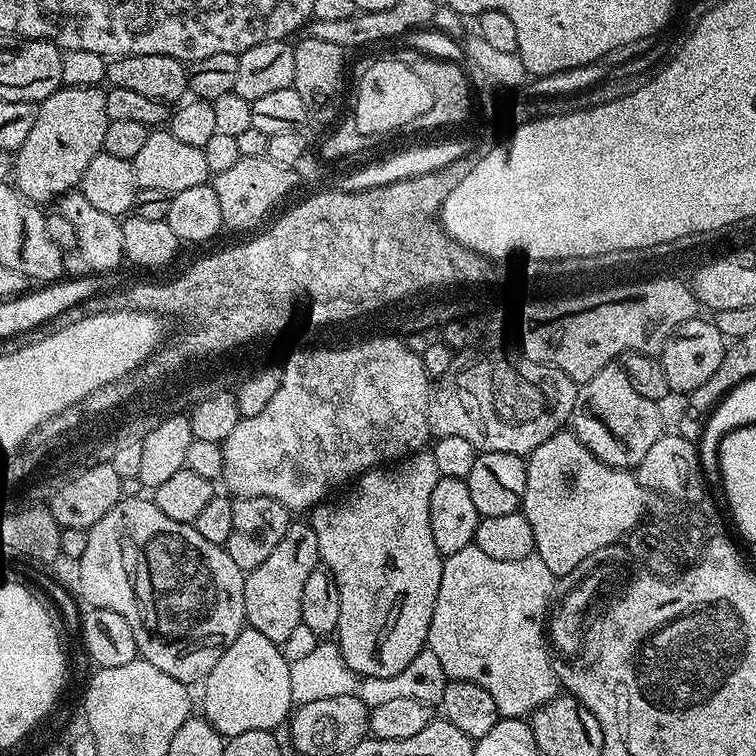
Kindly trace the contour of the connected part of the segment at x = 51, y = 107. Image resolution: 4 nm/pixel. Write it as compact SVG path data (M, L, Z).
M61 86L54 94L39 101L36 121L30 135L14 153L14 187L26 199L41 206L47 200L73 191L79 185L90 158L100 153L108 125L106 91L103 87L69 88Z

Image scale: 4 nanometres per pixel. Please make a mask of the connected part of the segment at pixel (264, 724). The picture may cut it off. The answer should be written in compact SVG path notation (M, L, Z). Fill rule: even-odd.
M244 627L230 642L226 654L218 658L214 670L202 681L204 711L202 716L223 738L243 734L248 730L273 731L289 719L294 708L290 690L292 665L284 657L281 645L270 642L266 634Z

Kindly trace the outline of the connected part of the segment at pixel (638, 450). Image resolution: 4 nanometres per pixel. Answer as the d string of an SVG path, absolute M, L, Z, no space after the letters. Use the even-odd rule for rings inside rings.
M613 362L577 387L570 428L603 464L635 470L640 467L642 458L646 458L646 450L662 435L660 408L657 401L642 398L642 394L630 386L626 370Z

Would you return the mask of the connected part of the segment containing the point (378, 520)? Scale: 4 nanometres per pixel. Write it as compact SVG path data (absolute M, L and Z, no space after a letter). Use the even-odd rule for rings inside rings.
M421 450L395 466L365 472L343 493L341 500L333 499L311 509L310 523L314 534L318 534L320 559L323 567L334 574L338 598L342 598L342 614L338 614L334 640L340 645L346 666L359 676L390 678L402 674L427 645L445 562L438 546L434 546L434 534L430 530L430 494L434 494L434 486L441 478L432 451Z

